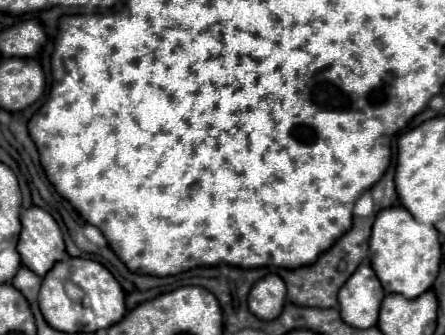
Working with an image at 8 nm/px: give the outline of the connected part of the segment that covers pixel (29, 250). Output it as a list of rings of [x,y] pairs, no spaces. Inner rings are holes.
[[[32,206],[22,212],[18,254],[22,256],[22,264],[38,276],[44,276],[58,260],[66,258],[62,232],[46,210]]]

